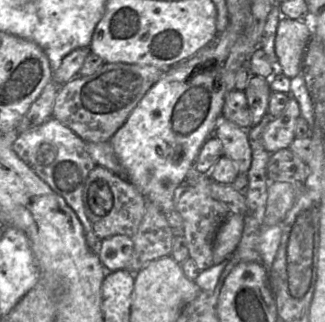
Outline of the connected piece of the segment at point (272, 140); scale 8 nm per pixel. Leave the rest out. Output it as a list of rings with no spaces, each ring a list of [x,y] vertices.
[[[289,95],[281,114],[272,118],[262,133],[262,142],[266,151],[272,154],[280,149],[289,148],[296,137],[295,125],[299,116],[299,104]]]

